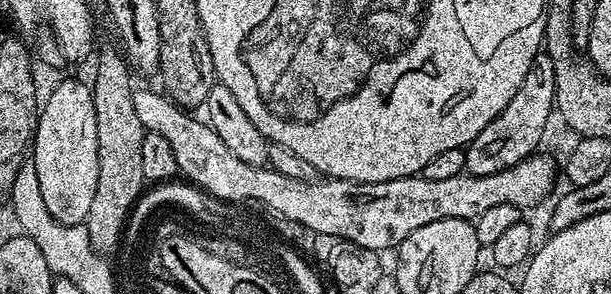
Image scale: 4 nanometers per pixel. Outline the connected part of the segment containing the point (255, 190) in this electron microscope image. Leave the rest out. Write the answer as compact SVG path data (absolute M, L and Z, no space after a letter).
M138 87L134 91L134 104L137 117L140 119L146 132L160 134L167 138L171 151L175 154L177 171L190 185L217 197L218 200L228 202L245 202L241 200L254 200L262 204L262 209L268 210L274 217L282 216L293 224L302 224L310 228L313 234L335 234L335 238L347 238L359 246L367 246L367 250L375 250L378 254L384 253L384 248L396 249L412 234L430 222L439 222L443 218L459 218L460 220L476 221L490 206L515 206L522 210L533 208L545 200L545 195L553 188L553 183L559 178L559 168L553 165L549 156L534 154L523 162L511 166L507 170L499 170L499 174L487 174L486 176L471 176L462 174L455 178L447 178L431 182L420 174L416 176L404 176L387 182L371 182L370 184L357 184L354 180L335 180L332 178L319 178L315 182L303 182L299 178L286 178L273 168L260 164L248 164L235 158L231 150L227 150L223 138L215 134L213 127L204 119L196 120L196 115L190 114L180 104L173 103L164 91L152 92L149 88Z

